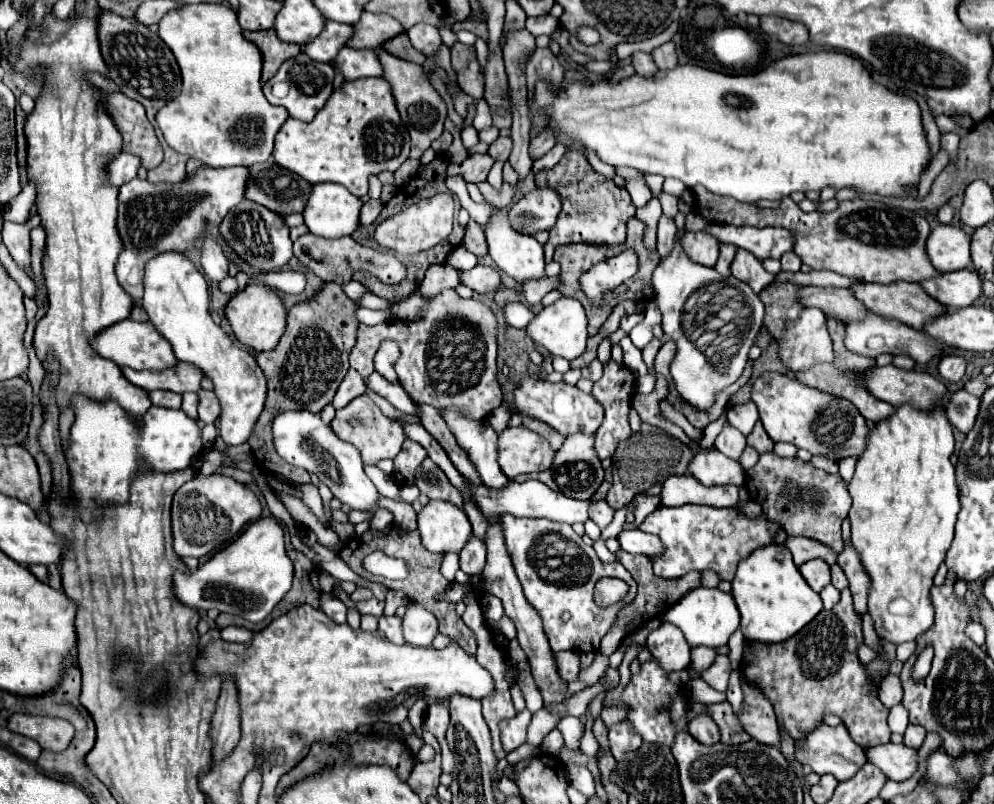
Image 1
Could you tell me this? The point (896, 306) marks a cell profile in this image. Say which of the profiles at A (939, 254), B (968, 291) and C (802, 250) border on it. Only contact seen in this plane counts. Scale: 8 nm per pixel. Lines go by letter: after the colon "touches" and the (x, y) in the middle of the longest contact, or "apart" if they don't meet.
A: apart
B: touches (930, 296)
C: touches (886, 283)

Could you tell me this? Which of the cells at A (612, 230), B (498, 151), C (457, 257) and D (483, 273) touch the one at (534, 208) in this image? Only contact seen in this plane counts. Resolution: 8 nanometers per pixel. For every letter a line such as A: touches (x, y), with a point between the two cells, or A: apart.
A: touches (556, 218)
B: apart
C: apart
D: apart

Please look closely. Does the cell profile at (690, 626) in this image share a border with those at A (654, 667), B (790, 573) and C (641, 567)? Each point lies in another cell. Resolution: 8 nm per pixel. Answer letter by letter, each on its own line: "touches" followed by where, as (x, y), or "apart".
A: apart
B: touches (736, 607)
C: touches (680, 599)

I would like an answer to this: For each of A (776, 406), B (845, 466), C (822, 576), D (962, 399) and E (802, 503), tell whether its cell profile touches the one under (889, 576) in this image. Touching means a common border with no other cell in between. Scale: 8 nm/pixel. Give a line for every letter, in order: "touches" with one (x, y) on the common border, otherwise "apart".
A: touches (864, 443)
B: touches (854, 469)
C: apart
D: touches (947, 416)
E: touches (851, 500)

